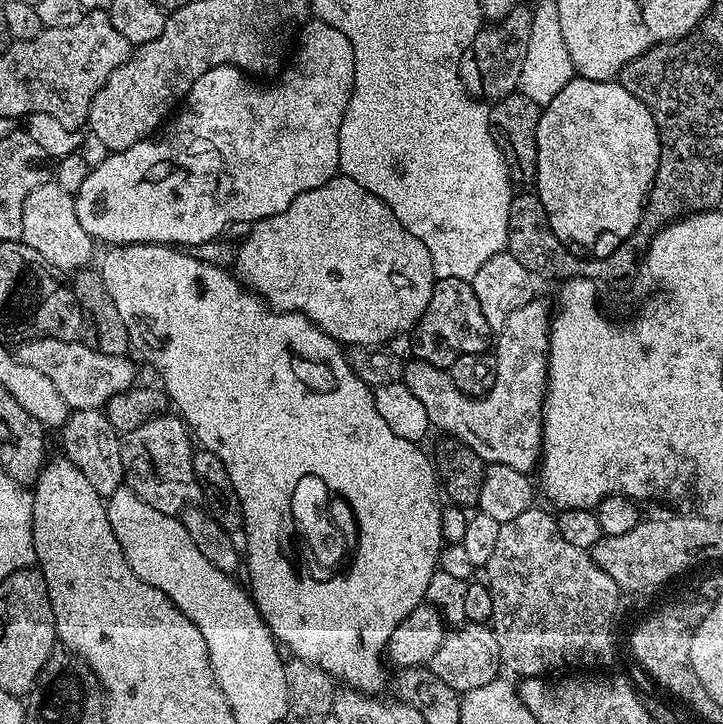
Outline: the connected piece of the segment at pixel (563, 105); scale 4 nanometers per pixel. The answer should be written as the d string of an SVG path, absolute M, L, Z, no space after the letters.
M577 75L549 104L543 105L536 135L538 166L534 181L550 230L564 246L592 244L599 236L617 236L623 242L631 236L644 217L644 205L652 180L660 165L660 135L652 111L630 90L612 78Z

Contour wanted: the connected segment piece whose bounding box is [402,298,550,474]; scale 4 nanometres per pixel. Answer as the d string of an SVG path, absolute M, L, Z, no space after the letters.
M537 298L530 302L526 302L525 305L518 306L509 318L506 320L505 325L502 326L498 335L494 340L494 355L496 358L496 381L494 386L489 392L479 398L474 396L467 396L462 394L452 384L452 379L448 376L447 371L438 366L434 366L430 362L422 362L421 360L412 358L404 364L404 374L402 382L409 390L411 390L416 397L422 402L422 407L425 408L426 414L428 415L428 423L433 429L445 428L449 432L449 437L455 438L459 443L470 446L470 450L474 450L474 454L478 454L478 458L484 460L485 465L489 464L501 464L502 466L510 466L510 470L518 470L519 472L528 474L537 467L540 458L540 445L542 443L542 405L544 403L544 390L548 382L548 329L550 327L550 308L548 308L542 302L543 299Z

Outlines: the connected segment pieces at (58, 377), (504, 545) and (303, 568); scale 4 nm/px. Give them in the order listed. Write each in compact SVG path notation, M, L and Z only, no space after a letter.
M52 336L41 340L25 340L19 345L18 355L23 364L34 366L34 370L46 374L46 378L54 382L58 394L62 394L62 398L72 410L103 409L114 394L122 394L137 383L136 368L128 361L127 355L102 354L83 342L55 340Z
M533 506L518 514L518 518L510 518L510 522L500 525L498 530L498 543L494 546L494 554L490 554L490 562L486 565L486 583L490 594L494 598L494 614L490 621L490 627L498 638L498 650L500 651L500 662L505 669L513 672L511 675L516 678L525 676L547 677L549 674L560 674L563 668L568 670L604 670L612 659L617 659L618 653L614 650L614 627L612 619L616 616L616 603L622 599L619 586L592 560L591 555L585 549L573 546L571 542L566 542L556 525L556 516L553 513L543 512L539 506Z
M118 244L109 247L105 252L108 253L101 258L100 264L98 260L98 271L126 326L129 345L133 349L137 348L152 363L153 370L160 375L159 383L171 407L187 424L195 443L201 449L214 450L218 458L222 458L226 474L230 474L230 482L238 494L238 502L244 515L242 548L246 553L246 572L248 568L246 584L256 609L260 611L260 617L276 637L277 645L285 649L288 647L297 660L312 661L329 672L332 679L341 685L363 690L368 694L383 693L384 683L388 680L384 660L394 630L413 610L425 603L430 578L441 563L442 500L438 495L438 477L429 453L427 456L420 449L419 443L398 438L398 434L394 434L394 430L386 426L386 421L378 414L378 406L374 406L373 389L366 382L362 382L358 374L354 374L340 341L330 338L301 312L278 312L267 307L255 291L247 287L244 289L231 271L228 273L216 264L195 260L192 254L176 246Z

